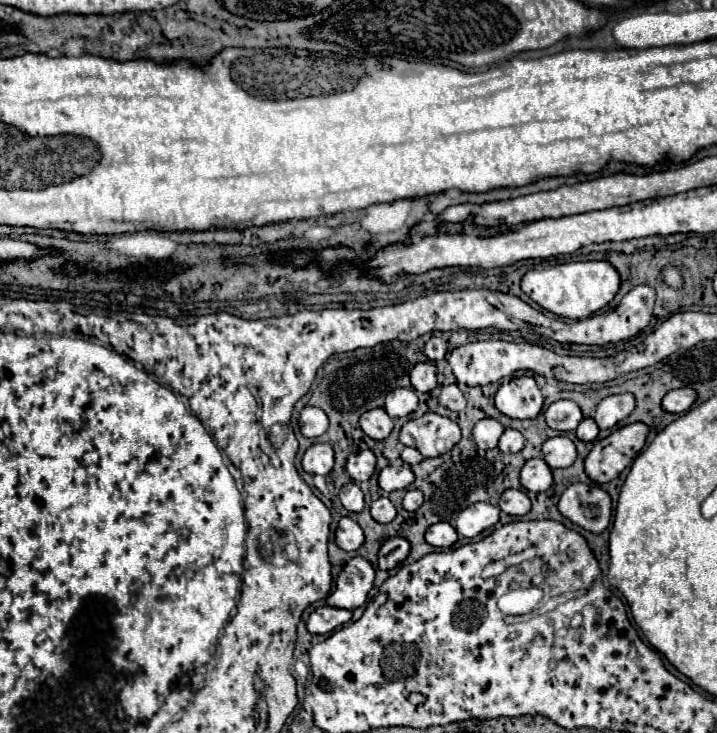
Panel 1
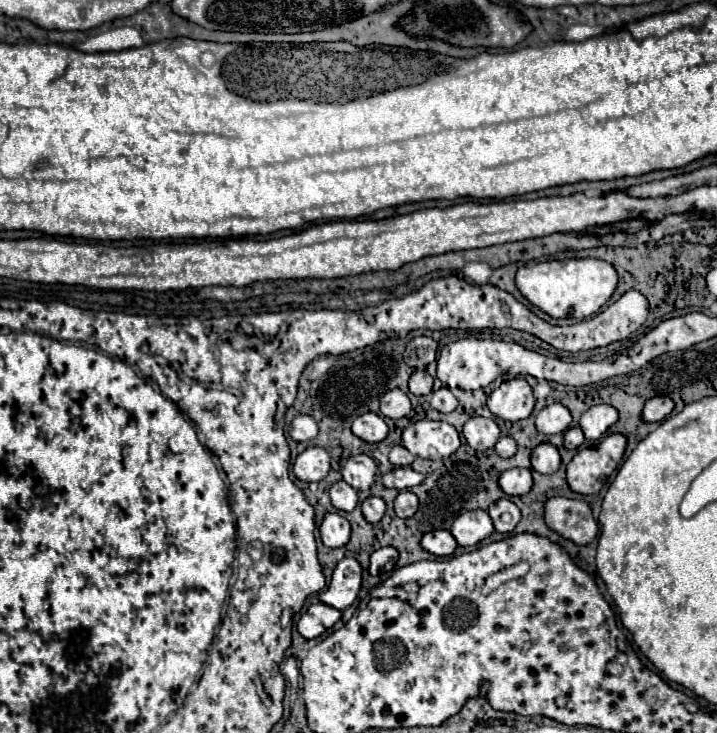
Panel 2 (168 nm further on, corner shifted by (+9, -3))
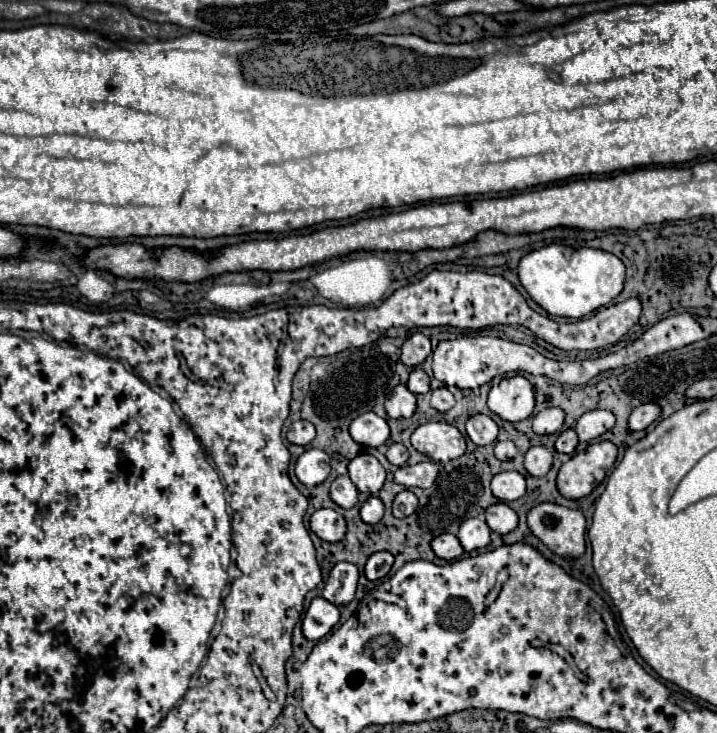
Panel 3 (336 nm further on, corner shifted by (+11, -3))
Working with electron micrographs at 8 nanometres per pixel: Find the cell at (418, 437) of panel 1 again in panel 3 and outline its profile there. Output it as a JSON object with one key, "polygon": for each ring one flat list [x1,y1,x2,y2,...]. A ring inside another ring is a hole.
{"polygon":[[424,423,412,433,412,447,438,463,458,459,466,453,466,441,462,433,450,423]]}

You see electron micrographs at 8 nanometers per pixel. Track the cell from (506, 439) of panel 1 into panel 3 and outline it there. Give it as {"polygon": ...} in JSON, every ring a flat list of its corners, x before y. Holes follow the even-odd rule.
{"polygon":[[498,441,496,447,494,447,494,453,500,461,508,461,516,455,516,447,514,447,512,441]]}

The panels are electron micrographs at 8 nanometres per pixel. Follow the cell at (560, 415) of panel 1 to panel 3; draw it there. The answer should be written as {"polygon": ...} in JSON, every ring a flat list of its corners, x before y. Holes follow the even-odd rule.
{"polygon":[[548,407,548,409,542,409,534,417,532,429,538,435,550,435,550,433,556,433,558,429,562,429,562,425,564,425,564,411,558,407]]}

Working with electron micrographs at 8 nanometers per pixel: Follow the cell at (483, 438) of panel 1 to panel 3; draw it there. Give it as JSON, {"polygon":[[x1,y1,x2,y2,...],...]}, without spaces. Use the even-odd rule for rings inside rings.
{"polygon":[[472,415,466,423,466,433,476,445,490,445,496,441,498,425,488,415]]}

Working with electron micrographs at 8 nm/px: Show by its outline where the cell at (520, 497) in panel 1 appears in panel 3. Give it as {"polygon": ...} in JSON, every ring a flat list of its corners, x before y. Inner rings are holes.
{"polygon":[[496,503,496,505,490,505,486,509,486,523,494,533,506,535,506,533,516,529,518,515,506,503]]}

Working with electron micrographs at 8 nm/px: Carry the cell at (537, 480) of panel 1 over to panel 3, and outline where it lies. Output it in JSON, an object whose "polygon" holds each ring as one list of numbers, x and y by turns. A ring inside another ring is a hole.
{"polygon":[[504,471,492,479,492,493,500,501,514,501,526,493,526,481,518,471]]}

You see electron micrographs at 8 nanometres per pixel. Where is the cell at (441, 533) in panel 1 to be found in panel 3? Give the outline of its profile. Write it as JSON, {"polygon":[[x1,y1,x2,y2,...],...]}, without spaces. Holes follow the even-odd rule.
{"polygon":[[444,533,444,535,436,537,436,539,432,541,432,549,434,549,436,557,440,557,440,559,448,559,448,561,458,559,458,557,464,555,464,549,462,549,458,537,452,535,452,533]]}

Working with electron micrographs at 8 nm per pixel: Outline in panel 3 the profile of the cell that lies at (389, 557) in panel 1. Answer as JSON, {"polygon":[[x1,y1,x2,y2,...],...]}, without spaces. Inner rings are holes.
{"polygon":[[384,551,374,553,374,555,366,561,364,573,366,573,366,577,368,577,370,581,378,581,378,579,382,579,382,577,388,575,392,563,394,563,392,553,384,553]]}

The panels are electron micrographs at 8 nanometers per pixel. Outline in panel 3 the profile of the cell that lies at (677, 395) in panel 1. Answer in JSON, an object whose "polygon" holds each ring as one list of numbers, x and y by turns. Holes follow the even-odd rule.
{"polygon":[[644,403,636,407,628,419,630,431,644,431,648,425,652,425,660,415,660,407,656,403]]}

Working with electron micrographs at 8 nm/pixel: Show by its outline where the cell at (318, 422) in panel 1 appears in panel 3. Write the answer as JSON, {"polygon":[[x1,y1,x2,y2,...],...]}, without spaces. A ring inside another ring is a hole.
{"polygon":[[300,419,300,421,294,421,294,423,292,423,292,427,290,427,286,439,288,439,290,443,294,443,294,445,306,447,306,445,312,443,314,435,316,435,314,425,312,425,310,421,302,421,302,419]]}

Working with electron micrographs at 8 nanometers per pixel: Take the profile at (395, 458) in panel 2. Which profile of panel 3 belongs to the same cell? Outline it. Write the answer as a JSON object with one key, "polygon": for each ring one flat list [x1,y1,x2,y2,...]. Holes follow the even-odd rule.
{"polygon":[[392,443,392,445,388,447,388,451,386,451,386,459,388,459,392,465,402,467,402,465,406,465,406,461,408,461,408,449,406,449,402,443]]}

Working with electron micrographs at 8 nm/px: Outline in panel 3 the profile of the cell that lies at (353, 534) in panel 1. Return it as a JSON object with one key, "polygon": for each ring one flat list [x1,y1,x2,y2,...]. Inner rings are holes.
{"polygon":[[322,507,322,509,316,509,310,517,310,529,324,541,330,541,330,543,336,543,344,537,346,533,346,521,344,517,334,511,334,509,328,509,328,507]]}

